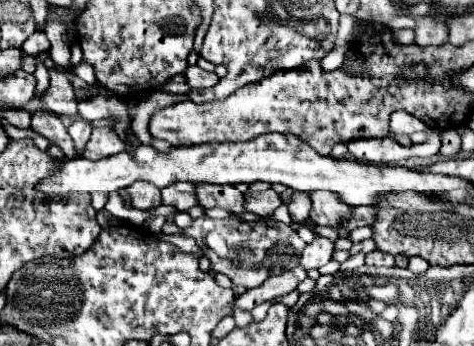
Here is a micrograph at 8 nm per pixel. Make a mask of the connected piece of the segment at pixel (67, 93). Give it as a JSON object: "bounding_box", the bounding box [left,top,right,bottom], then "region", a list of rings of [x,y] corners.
{"bounding_box":[38,68,78,118],"region":[[[56,68],[50,70],[50,86],[46,88],[46,92],[42,96],[38,96],[40,104],[58,114],[58,116],[70,116],[74,118],[78,114],[76,110],[76,98],[74,98],[74,90],[70,80]]]}

